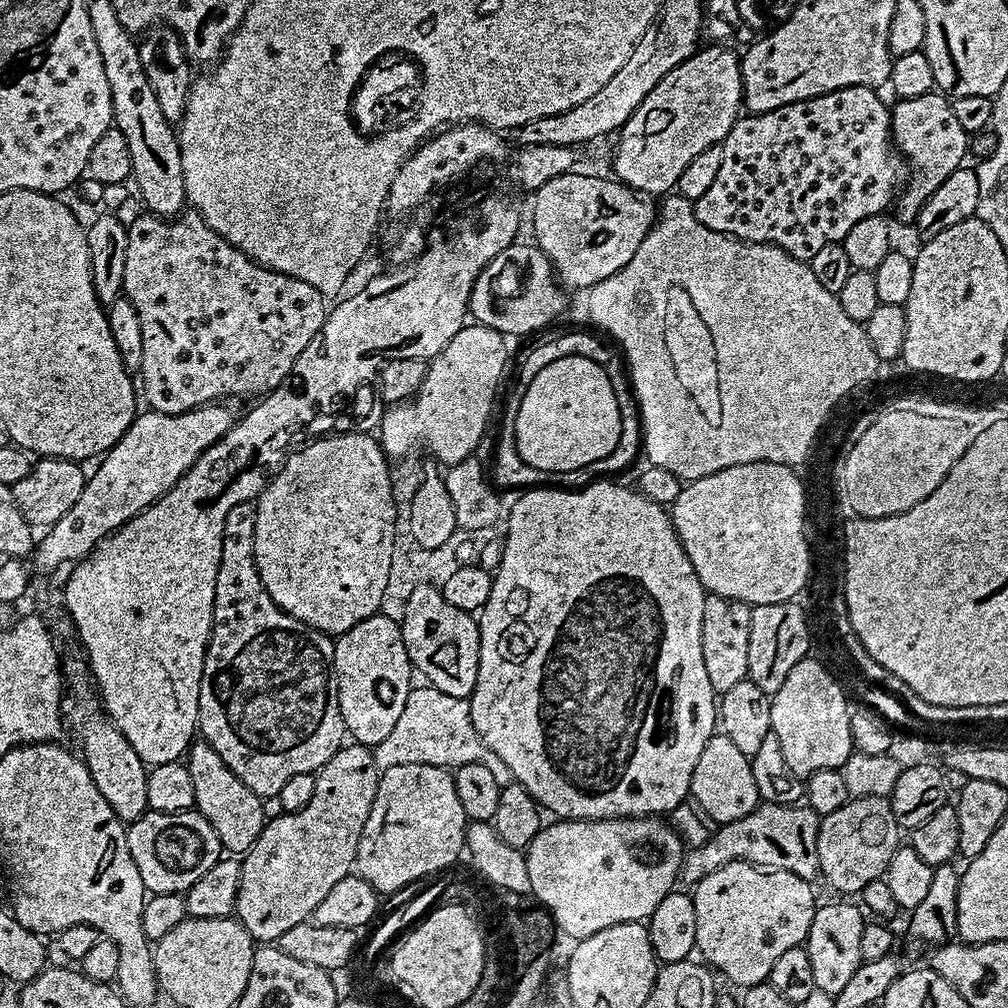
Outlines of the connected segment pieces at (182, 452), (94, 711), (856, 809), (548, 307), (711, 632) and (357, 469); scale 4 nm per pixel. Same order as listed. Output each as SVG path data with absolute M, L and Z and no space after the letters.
M213 402L182 414L141 411L126 434L118 438L115 446L97 463L101 464L85 479L78 502L41 535L44 536L41 540L39 537L35 541L37 566L44 572L52 572L63 564L83 560L101 540L165 496L178 478L198 462L200 455L232 429L234 415L228 406Z
M77 652L70 653L68 657L65 655L62 660L62 676L66 681L62 704L65 709L72 708L72 728L80 739L79 751L82 753L84 765L94 778L94 786L102 790L102 798L110 802L114 814L118 814L120 820L131 822L149 811L146 802L149 769L144 760L138 758L134 746L125 738L122 730L118 730L116 723L104 711L88 661Z
M858 796L849 798L834 814L823 817L818 830L818 866L820 876L836 892L859 894L866 882L881 879L884 871L890 866L897 848L901 847L902 829L892 813L892 801L886 796Z
M534 242L512 243L478 274L468 310L475 323L498 330L506 338L528 336L564 312L569 293L558 283L552 261Z
M711 594L705 595L702 610L702 658L706 662L706 678L710 678L713 692L723 694L726 690L738 686L738 682L748 679L748 663L750 662L750 618L753 605L741 600L731 600Z
M341 432L313 439L311 442L295 449L280 467L279 472L268 481L258 499L255 501L256 521L254 522L254 558L258 566L260 581L266 586L270 598L282 611L289 612L304 624L316 628L325 634L339 634L350 630L358 622L377 615L380 611L382 594L385 592L389 577L391 546L395 542L395 506L391 497L390 460L379 439L366 432Z

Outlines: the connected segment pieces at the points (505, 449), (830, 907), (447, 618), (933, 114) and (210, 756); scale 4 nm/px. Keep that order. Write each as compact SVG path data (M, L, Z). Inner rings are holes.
M623 363L611 365L608 368L608 376L612 379L612 389L614 398L618 398L618 410L622 418L622 434L618 438L618 446L610 450L606 458L598 462L590 462L590 466L582 466L578 470L569 472L543 472L534 466L530 466L518 454L516 445L516 415L518 414L519 399L513 398L504 404L504 417L500 420L500 437L496 440L496 461L490 464L490 476L495 487L500 490L504 488L520 488L516 490L531 490L537 486L541 488L563 488L565 490L575 490L584 488L594 480L615 477L615 472L620 472L623 468L628 468L632 464L632 459L642 452L642 425L640 423L640 406L636 402L636 394L632 390L632 382Z
M859 903L853 904L824 904L816 909L814 918L810 922L806 947L810 954L810 967L814 970L816 992L825 992L828 998L834 998L850 982L854 970L861 964L862 930L866 923L866 916Z
M420 583L406 604L405 617L399 622L402 638L406 642L408 657L412 659L412 667L417 673L425 676L431 687L442 690L442 694L450 694L454 698L468 700L476 685L478 662L480 661L480 625L477 617L471 612L458 610L458 606L450 606L446 602L443 591L435 583Z
M929 94L910 98L909 100L897 99L891 105L892 131L890 140L896 144L899 155L903 157L912 167L912 177L908 184L912 188L924 188L931 190L942 186L954 170L965 163L965 158L969 155L969 133L958 126L958 118L954 118L954 110L951 103L943 95Z
M196 742L189 747L186 753L186 763L190 770L190 778L194 781L195 811L200 812L214 826L214 834L218 834L221 849L228 854L243 854L254 846L258 834L266 823L261 797L245 786L214 754L210 745Z

